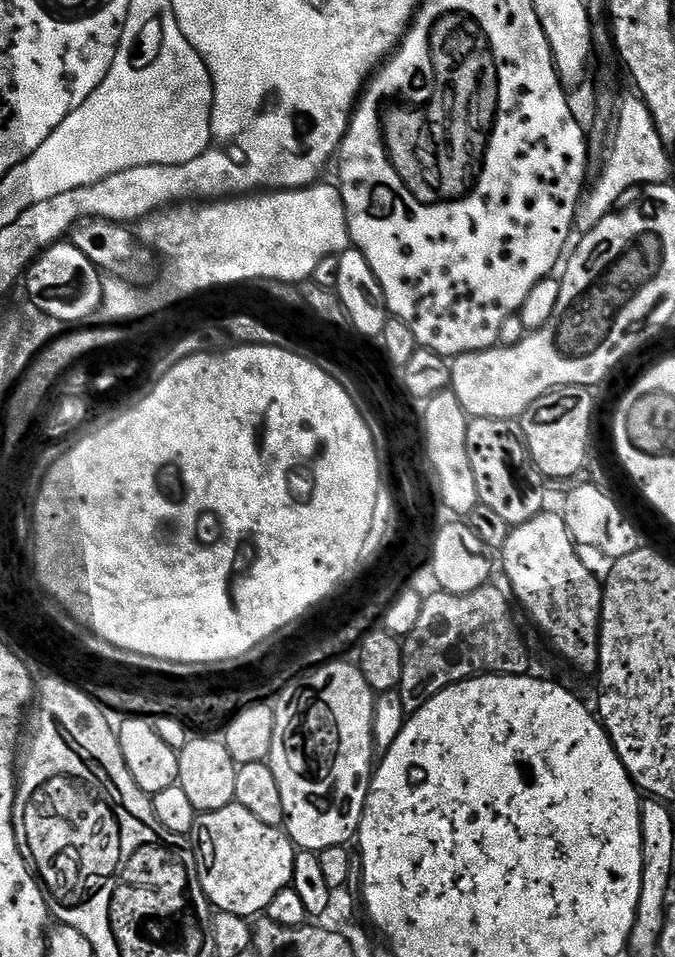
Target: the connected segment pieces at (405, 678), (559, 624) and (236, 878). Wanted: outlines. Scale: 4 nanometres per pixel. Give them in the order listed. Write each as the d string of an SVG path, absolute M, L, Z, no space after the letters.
M489 582L470 594L435 590L424 596L422 614L418 614L414 630L402 640L404 661L398 691L408 713L417 712L434 694L451 684L471 680L474 676L527 676L533 671L528 648L512 617L509 593L494 585Z
M545 510L530 518L530 522L515 525L506 538L502 555L504 576L515 603L524 607L525 614L552 643L553 650L576 668L595 669L600 662L600 611L604 589L601 577L592 573L595 571L572 541L563 515L559 511Z
M234 802L230 806L222 806L222 810L199 813L196 817L194 836L200 839L200 845L195 845L194 851L202 890L209 905L216 912L229 912L245 918L259 917L267 913L270 902L274 902L274 897L293 883L292 875L296 872L298 855L296 845L283 827L266 826L266 822L254 818L254 814L246 810L246 806Z

